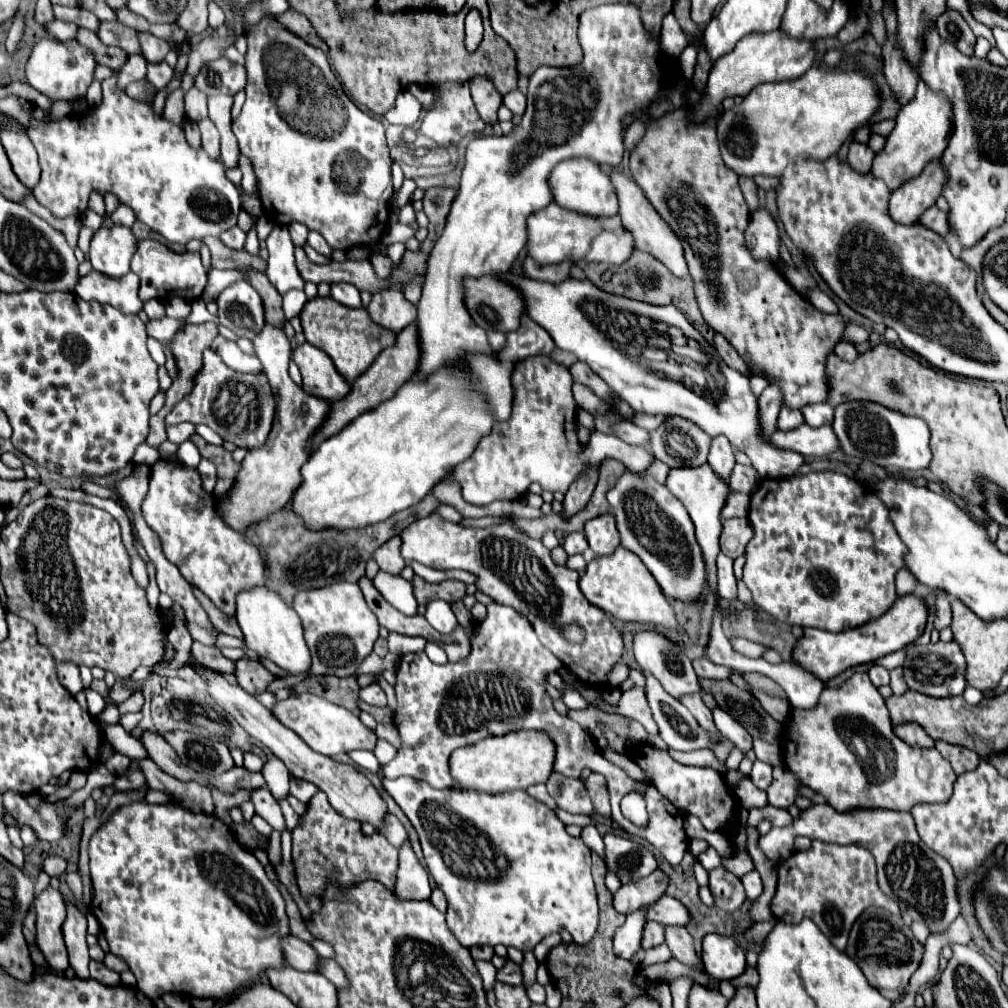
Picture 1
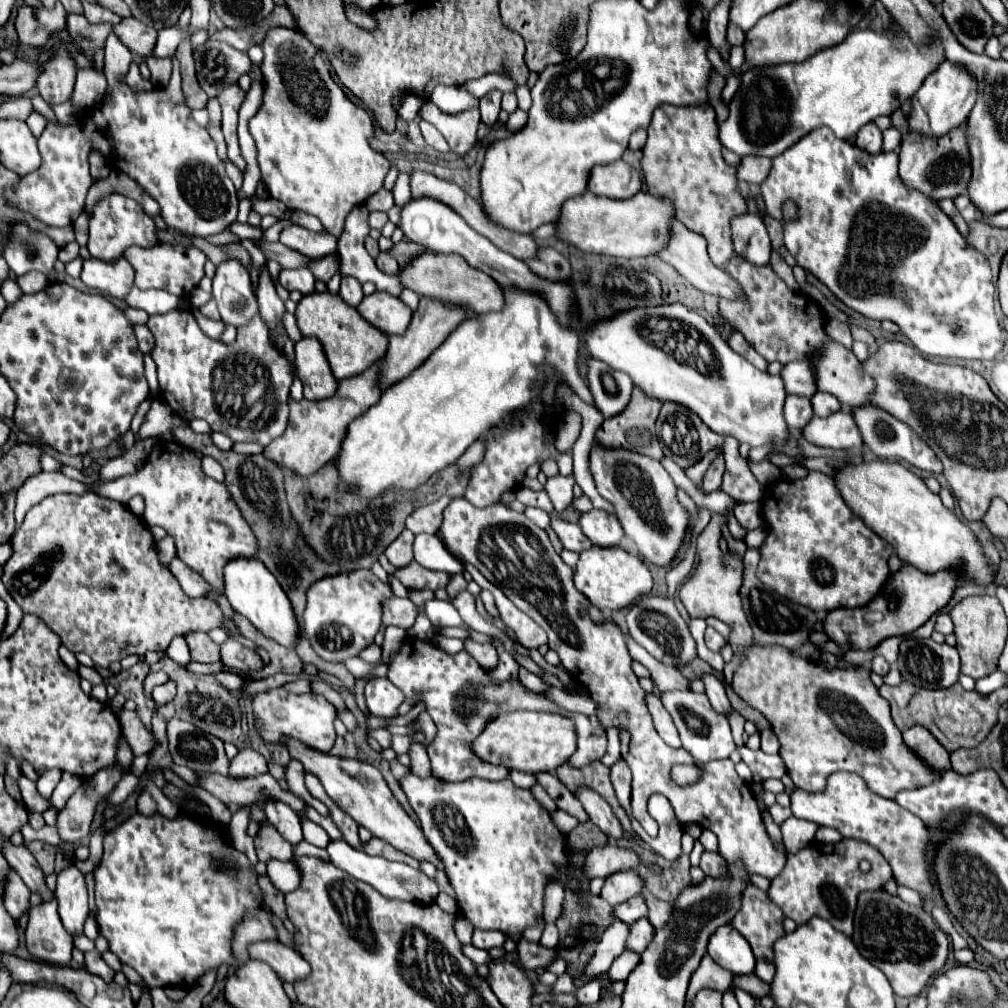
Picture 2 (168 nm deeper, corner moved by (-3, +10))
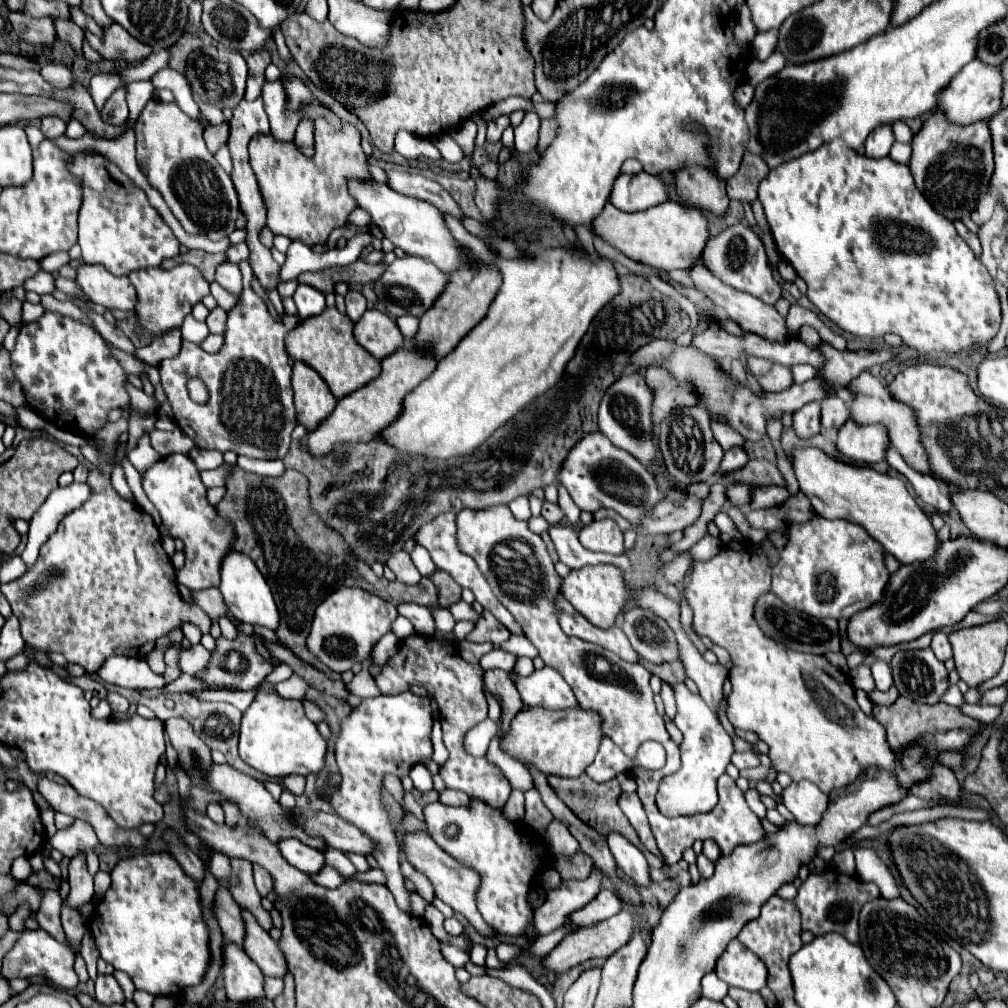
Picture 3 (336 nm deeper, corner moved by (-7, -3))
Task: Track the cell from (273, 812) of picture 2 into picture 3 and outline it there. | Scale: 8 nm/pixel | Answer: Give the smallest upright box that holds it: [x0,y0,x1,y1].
[279,838,325,874]

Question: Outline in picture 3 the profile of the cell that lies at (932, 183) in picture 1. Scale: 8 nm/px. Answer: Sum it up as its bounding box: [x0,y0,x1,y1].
[911,112,993,220]

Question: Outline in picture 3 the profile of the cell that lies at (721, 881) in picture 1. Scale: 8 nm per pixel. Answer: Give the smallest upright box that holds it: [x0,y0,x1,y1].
[697,854,715,878]

